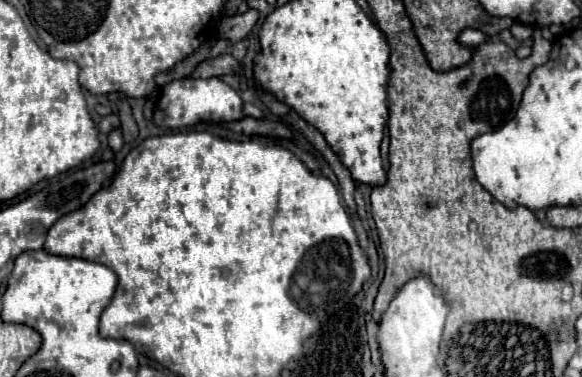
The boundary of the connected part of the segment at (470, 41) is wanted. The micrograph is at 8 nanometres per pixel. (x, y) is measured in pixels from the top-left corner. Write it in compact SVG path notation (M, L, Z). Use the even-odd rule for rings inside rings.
M463 29L463 33L459 33L459 45L467 49L477 49L485 41L489 41L489 37L479 29Z

